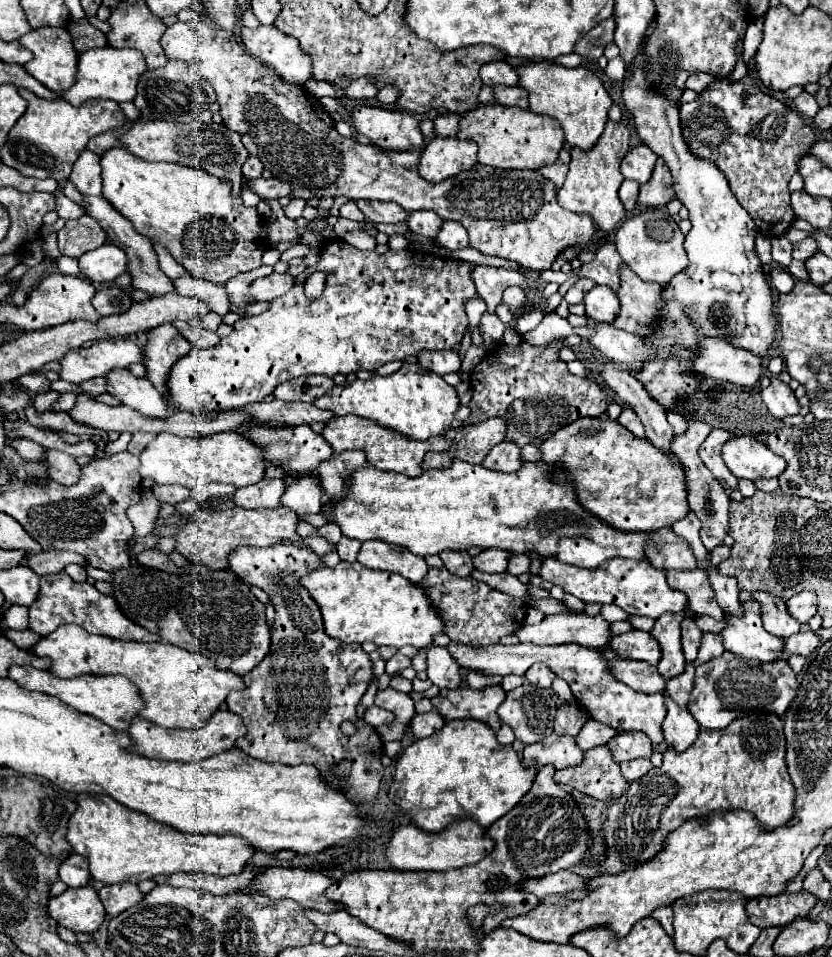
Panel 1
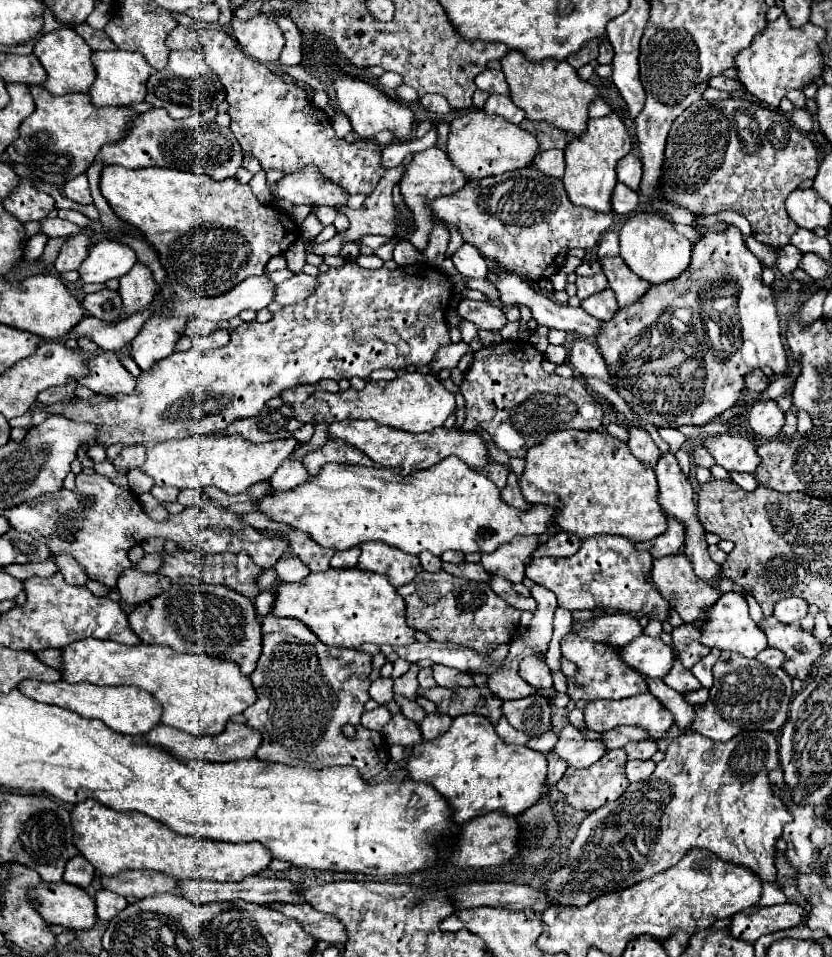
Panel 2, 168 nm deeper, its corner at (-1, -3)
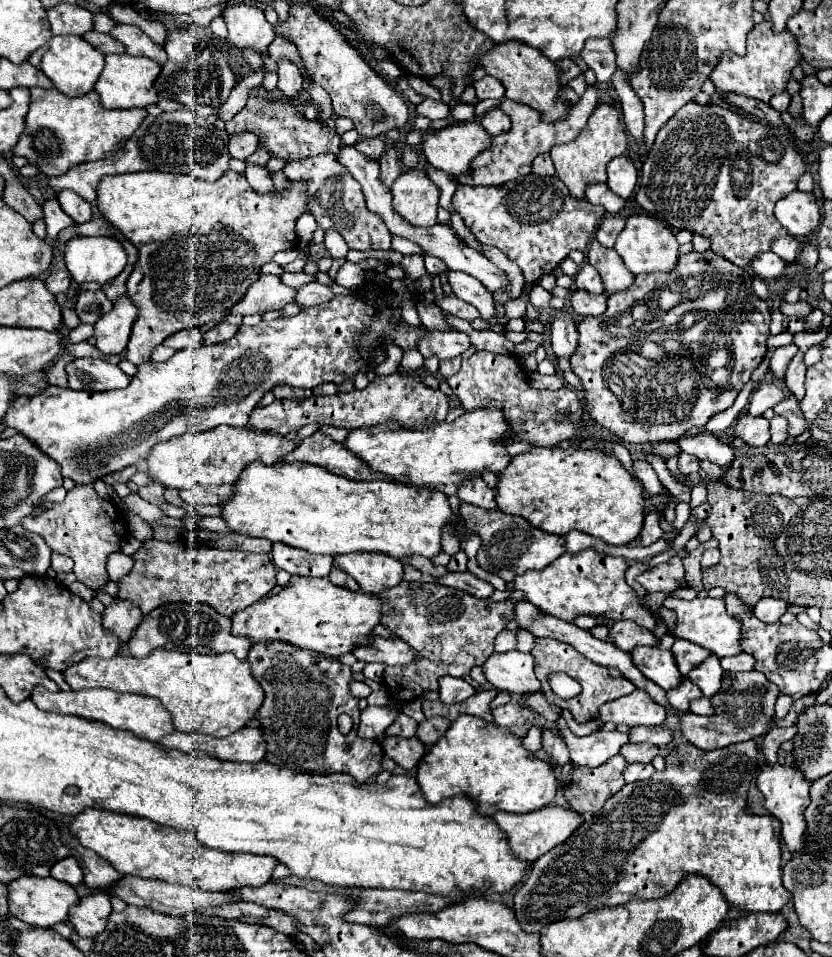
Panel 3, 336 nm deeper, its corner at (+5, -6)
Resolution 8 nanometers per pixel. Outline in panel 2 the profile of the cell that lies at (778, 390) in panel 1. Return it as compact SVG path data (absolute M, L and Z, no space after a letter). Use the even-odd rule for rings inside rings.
M759 401L749 411L749 425L755 435L773 439L779 435L785 421L785 413L777 407L775 401Z

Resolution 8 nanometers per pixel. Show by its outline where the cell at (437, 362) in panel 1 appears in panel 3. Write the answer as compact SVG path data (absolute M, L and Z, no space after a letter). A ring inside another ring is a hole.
M429 332L419 344L419 352L425 358L437 356L439 360L451 360L469 348L469 336L463 332Z

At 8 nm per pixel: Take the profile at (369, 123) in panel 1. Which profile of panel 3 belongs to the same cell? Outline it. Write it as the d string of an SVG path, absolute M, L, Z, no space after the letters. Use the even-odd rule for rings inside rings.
M299 2L293 4L289 20L279 22L277 32L297 46L309 76L331 96L335 114L351 118L359 136L373 138L407 124L409 110L405 100L375 70L369 68L359 52L347 44L345 36L337 32L313 6Z

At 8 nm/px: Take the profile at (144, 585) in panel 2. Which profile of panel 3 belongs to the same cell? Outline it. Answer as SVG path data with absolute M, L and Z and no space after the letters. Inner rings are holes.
M115 598L113 604L109 604L103 612L103 626L117 632L117 636L121 638L123 644L127 644L127 640L131 638L133 630L137 628L137 624L141 620L143 620L141 608L129 600L121 600L121 598Z

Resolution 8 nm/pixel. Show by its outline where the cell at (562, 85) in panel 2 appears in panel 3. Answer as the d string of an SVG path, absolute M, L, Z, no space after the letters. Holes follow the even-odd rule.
M507 40L501 42L493 48L493 52L489 52L489 56L483 56L479 60L481 66L485 66L487 74L495 76L497 80L501 80L501 84L507 90L507 98L515 100L515 102L525 102L527 106L531 106L533 110L537 110L541 114L541 120L547 122L555 122L555 120L565 120L569 114L571 104L569 102L559 102L559 90L561 80L559 80L559 68L555 62L551 62L547 56L543 56L537 48L527 46L523 42L517 40Z

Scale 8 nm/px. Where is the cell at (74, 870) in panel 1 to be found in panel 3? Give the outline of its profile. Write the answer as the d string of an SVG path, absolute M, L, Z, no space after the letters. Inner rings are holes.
M67 856L65 860L59 860L55 864L55 868L51 870L51 878L67 882L71 886L77 886L77 884L83 882L83 870L79 868L79 864L73 856Z

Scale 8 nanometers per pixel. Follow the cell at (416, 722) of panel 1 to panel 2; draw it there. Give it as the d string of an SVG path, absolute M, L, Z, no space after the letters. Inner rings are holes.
M431 713L431 715L427 715L425 719L423 719L423 723L419 725L421 727L421 733L423 733L423 739L435 739L435 737L439 737L439 735L443 735L447 729L449 729L449 725L451 725L451 717L447 717L447 715L441 715L441 713Z

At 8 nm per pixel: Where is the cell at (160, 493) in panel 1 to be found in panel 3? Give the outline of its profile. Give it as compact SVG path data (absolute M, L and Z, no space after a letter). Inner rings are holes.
M157 482L139 488L139 496L141 496L143 500L151 502L151 504L163 504L163 502L165 502L165 496L163 496L163 494L165 494L165 488L163 488L161 484L157 484Z

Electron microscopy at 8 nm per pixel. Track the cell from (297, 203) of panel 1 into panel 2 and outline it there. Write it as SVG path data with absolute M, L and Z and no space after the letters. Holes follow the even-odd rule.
M399 165L399 167L393 167L393 169L387 169L385 173L383 173L383 177L381 177L381 181L379 181L379 185L375 187L375 191L371 193L371 197L367 197L365 199L365 209L361 207L361 209L353 210L348 207L339 207L336 209L337 211L344 213L347 215L349 219L349 229L345 231L345 233L337 233L333 239L329 239L329 241L325 241L325 243L319 243L319 245L305 245L305 251L307 253L315 253L315 255L339 255L339 249L341 249L341 245L345 243L345 241L359 241L363 235L385 235L385 237L393 237L393 233L395 233L395 221L393 221L393 217L395 217L395 205L393 205L393 187L395 187L395 183L399 183L399 179L403 177L403 171L405 171L405 167L403 165Z

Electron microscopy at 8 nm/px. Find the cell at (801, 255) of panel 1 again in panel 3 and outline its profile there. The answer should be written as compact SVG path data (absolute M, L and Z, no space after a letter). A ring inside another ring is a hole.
M765 252L765 254L757 256L757 260L753 260L753 270L763 280L775 280L775 278L783 278L783 276L787 278L787 268L789 268L789 264L785 264L785 260L781 260L773 252Z

